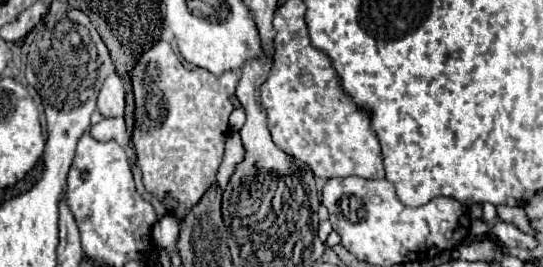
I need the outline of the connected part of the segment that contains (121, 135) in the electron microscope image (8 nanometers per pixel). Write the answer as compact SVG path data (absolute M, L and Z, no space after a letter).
M123 117L103 119L101 123L97 123L89 129L89 135L97 141L117 141L121 147L125 147L129 143L129 133L127 133Z

